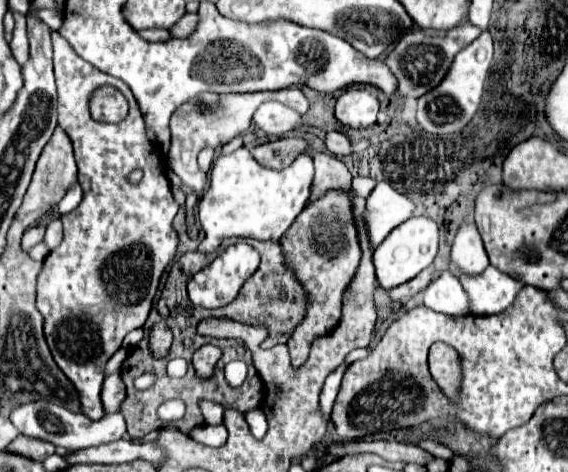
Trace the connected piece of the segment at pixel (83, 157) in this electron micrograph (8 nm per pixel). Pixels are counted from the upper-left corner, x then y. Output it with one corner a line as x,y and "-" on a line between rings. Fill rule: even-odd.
51,31
51,39
53,39
53,65
55,65
55,79
57,79
57,95
59,95
59,109
57,109
59,127
69,135
73,143
83,199
75,207
75,211
67,213
61,219
65,235
63,235
61,245
53,249
43,263
43,271
37,283
37,309
45,319
45,337
47,337
47,345
53,353
55,363
79,391
83,415
89,419
101,419
105,417
105,411
101,405
101,385
103,385
105,363
121,347
123,337
147,321
147,315
153,305
153,297
159,287
159,279
165,267
173,261
177,253
179,239
177,239
177,231
173,229
173,219
179,211
179,205
175,203
171,195
171,185
165,173
161,153
147,139
145,123
143,123
139,105
131,89
121,79
95,69
91,63
75,55
73,47
57,31
-
101,85
117,87
129,101
129,115
121,123
103,125
91,119
89,95
93,89
-
133,169
145,171
145,177
141,179
141,183
129,183
129,173

